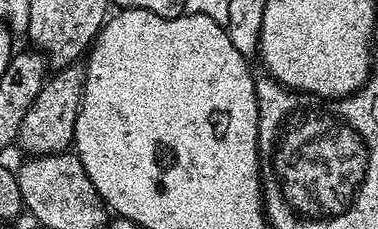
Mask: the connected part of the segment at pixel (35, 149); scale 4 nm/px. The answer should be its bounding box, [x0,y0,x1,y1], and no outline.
[18,66,85,157]

